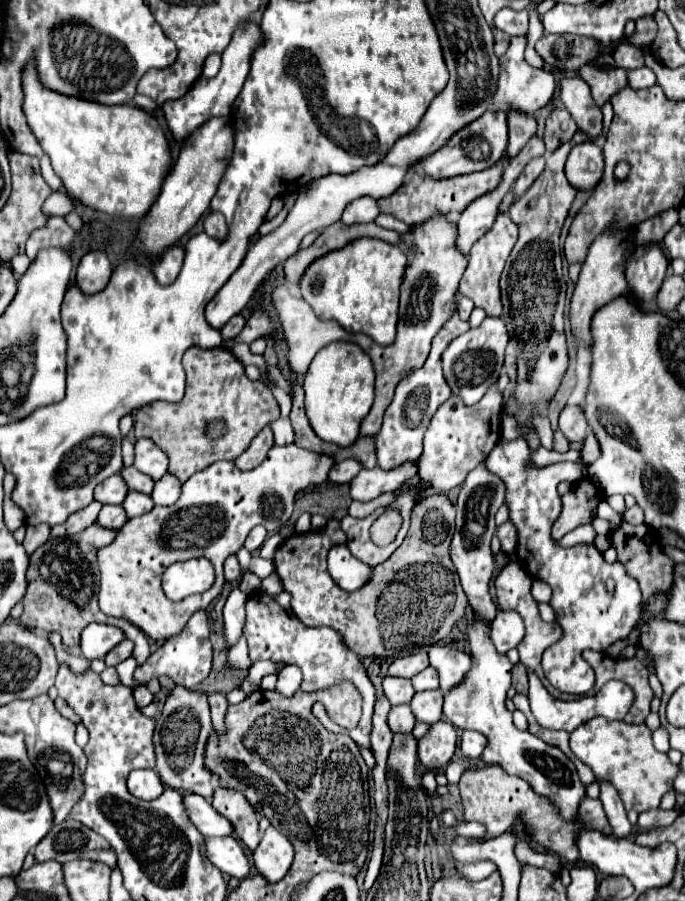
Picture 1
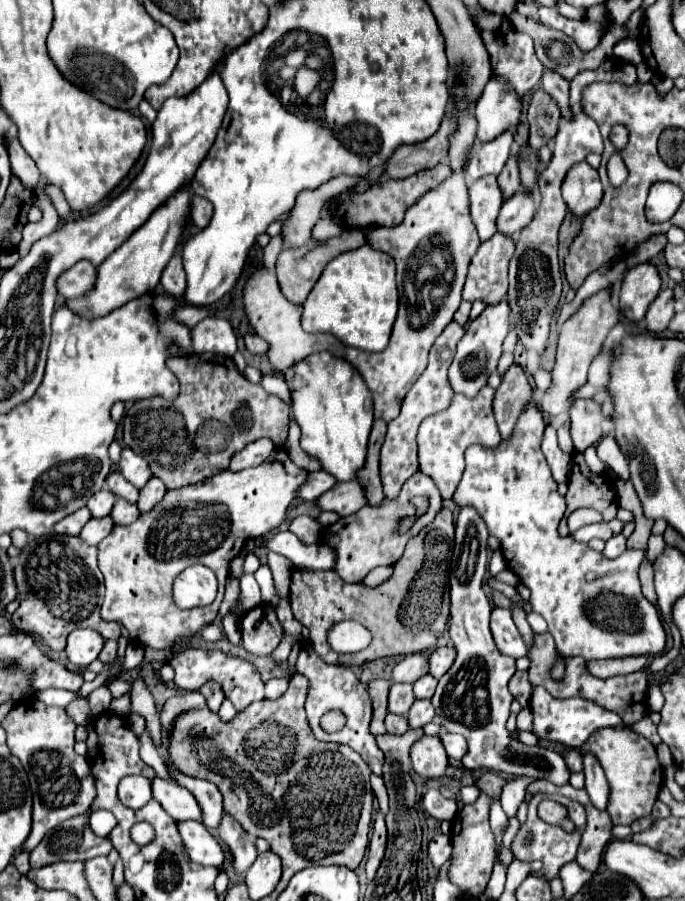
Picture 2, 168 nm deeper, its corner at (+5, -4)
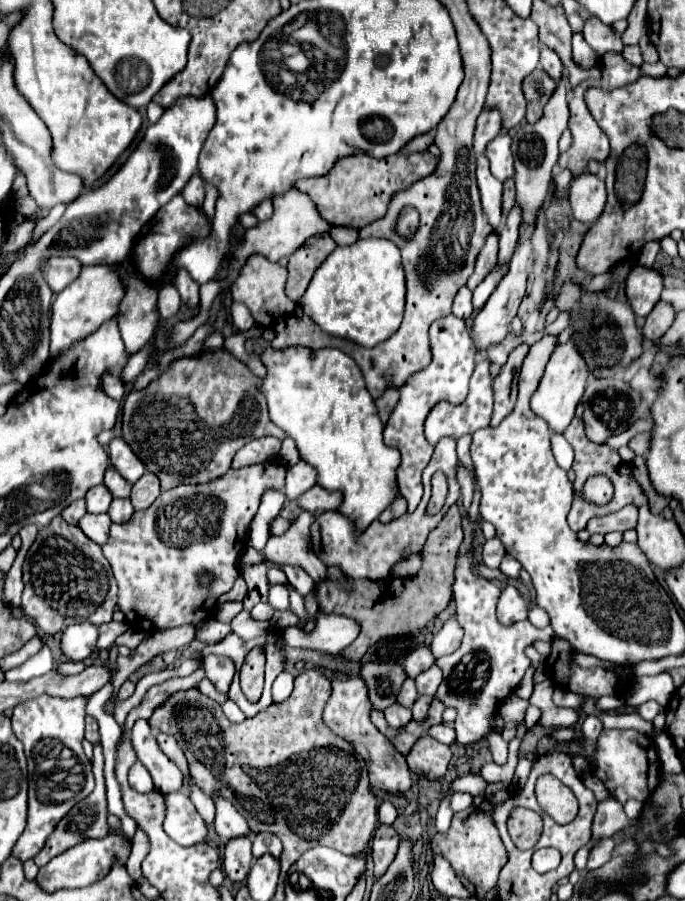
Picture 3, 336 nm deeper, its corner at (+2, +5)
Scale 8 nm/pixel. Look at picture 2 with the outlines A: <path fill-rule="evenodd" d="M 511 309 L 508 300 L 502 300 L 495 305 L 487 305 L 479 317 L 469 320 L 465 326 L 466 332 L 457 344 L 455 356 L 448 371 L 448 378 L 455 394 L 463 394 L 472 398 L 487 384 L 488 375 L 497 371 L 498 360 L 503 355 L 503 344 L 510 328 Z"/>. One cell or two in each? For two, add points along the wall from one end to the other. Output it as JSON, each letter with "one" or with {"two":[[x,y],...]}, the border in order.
{"A":"one"}

